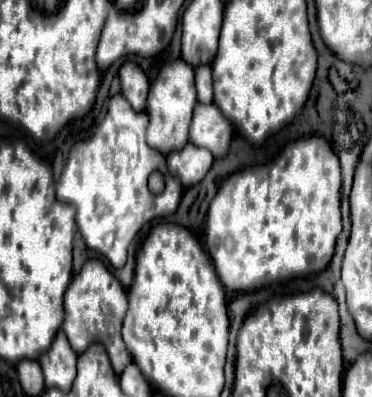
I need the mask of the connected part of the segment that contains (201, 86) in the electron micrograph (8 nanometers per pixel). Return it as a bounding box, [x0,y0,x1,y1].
[195,65,213,103]

